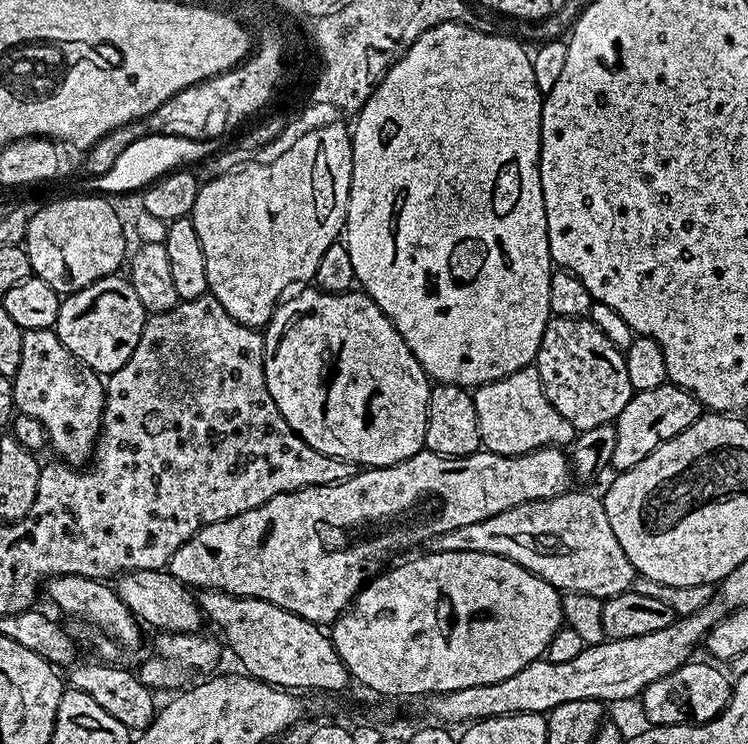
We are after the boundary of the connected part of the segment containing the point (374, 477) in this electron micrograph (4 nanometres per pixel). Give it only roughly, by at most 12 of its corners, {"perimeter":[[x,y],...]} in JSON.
{"perimeter":[[425,450],[207,524],[193,590],[339,620],[395,552],[573,483]]}

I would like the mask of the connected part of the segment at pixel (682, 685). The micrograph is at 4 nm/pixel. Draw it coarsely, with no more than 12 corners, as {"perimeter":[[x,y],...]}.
{"perimeter":[[683,664],[642,693],[652,726],[708,724],[732,701],[729,673]]}

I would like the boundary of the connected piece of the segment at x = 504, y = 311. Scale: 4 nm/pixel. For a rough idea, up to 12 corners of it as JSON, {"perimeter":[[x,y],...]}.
{"perimeter":[[419,36],[342,242],[425,374],[535,361],[554,271],[518,41]]}

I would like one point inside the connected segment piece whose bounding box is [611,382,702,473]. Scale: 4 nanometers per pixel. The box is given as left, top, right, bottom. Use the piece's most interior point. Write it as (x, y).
(651, 417)

